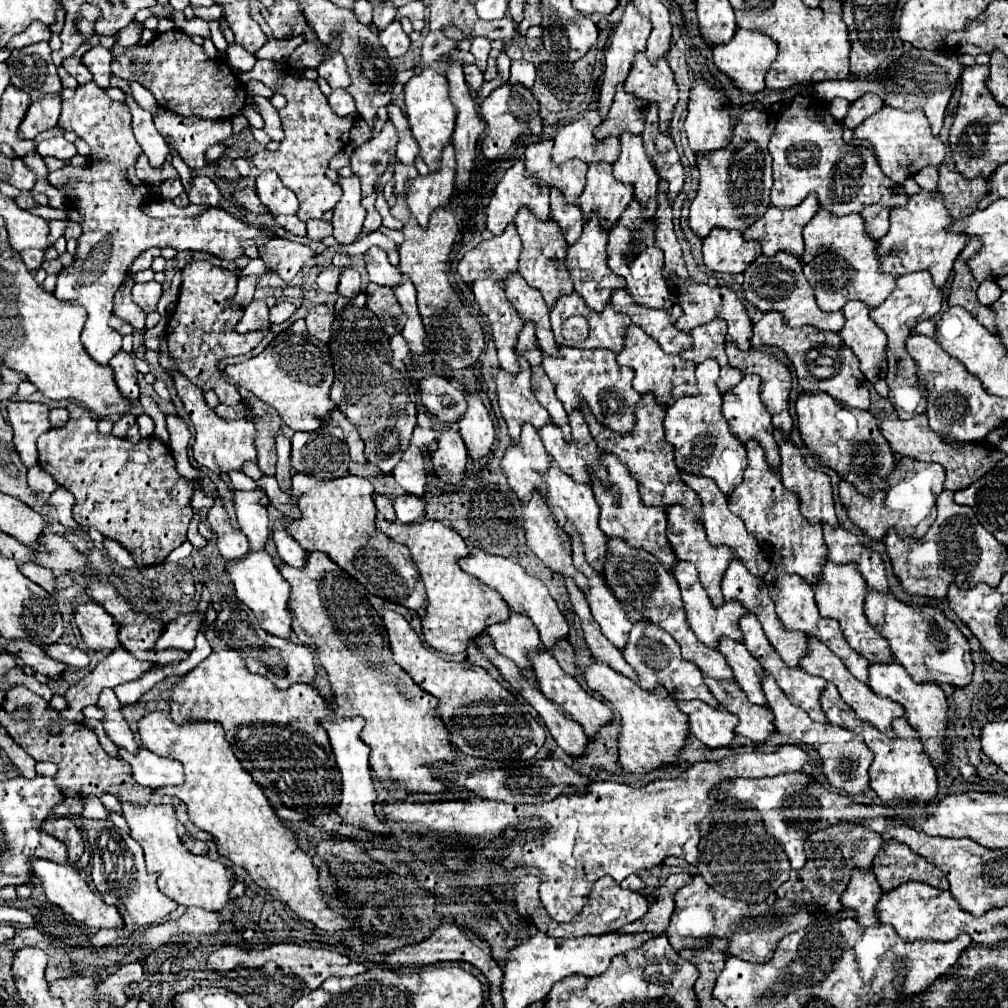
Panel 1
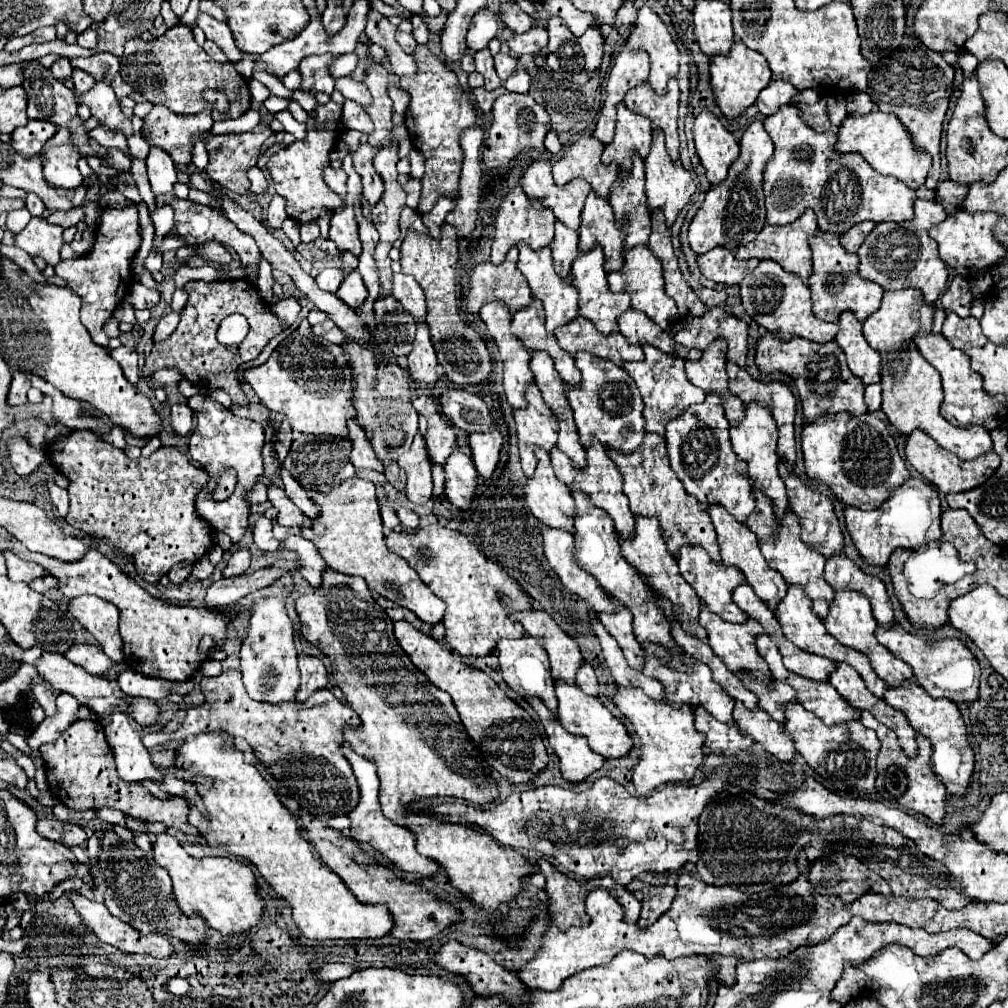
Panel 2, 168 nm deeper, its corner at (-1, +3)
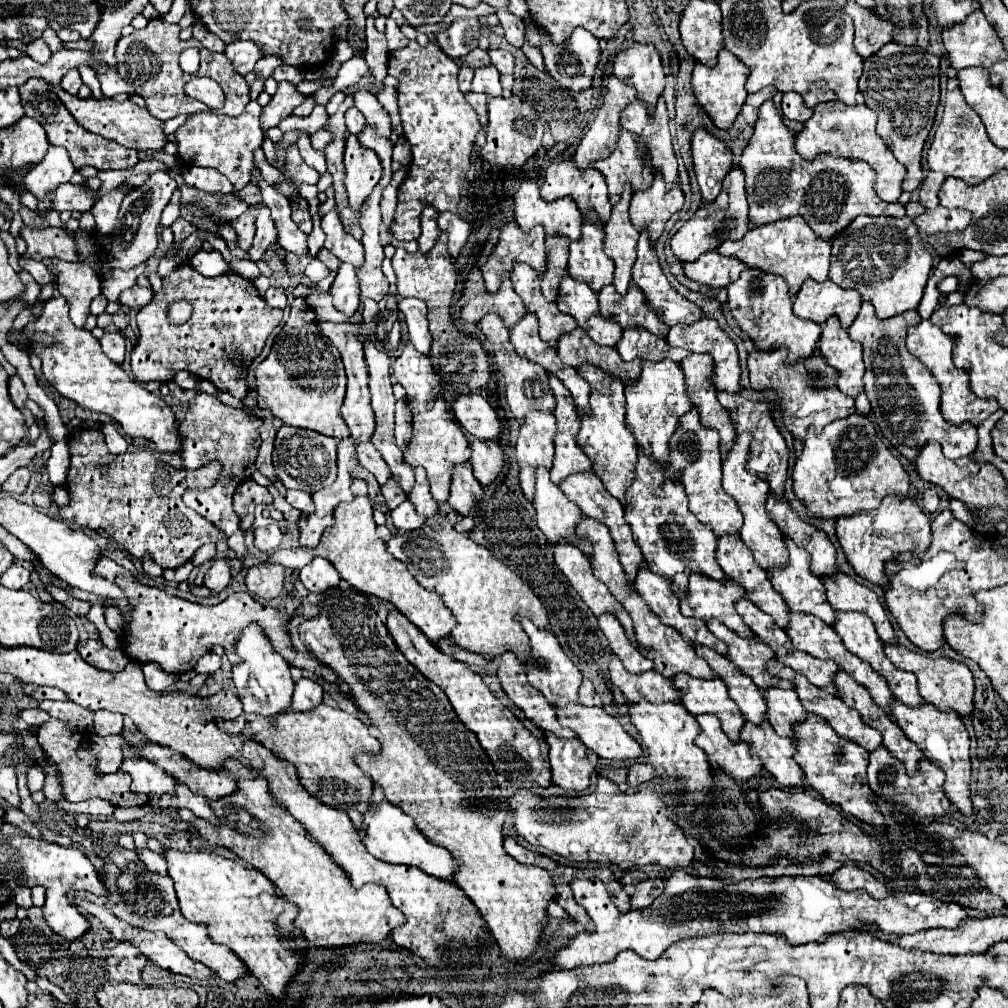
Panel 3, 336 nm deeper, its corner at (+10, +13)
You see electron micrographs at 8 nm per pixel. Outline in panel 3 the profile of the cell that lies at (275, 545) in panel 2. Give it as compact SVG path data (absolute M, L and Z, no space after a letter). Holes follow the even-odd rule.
M272 524L270 528L256 528L254 530L254 546L268 554L268 552L274 552L282 542L282 536L280 536L280 528L276 524Z

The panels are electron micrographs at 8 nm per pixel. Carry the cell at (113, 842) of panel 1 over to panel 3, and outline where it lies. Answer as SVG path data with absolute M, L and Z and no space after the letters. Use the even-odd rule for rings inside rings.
M130 864L128 870L124 870L118 878L118 890L122 892L122 900L112 908L112 912L128 922L130 926L142 928L142 930L154 930L154 932L164 932L166 936L170 936L170 940L174 940L174 944L178 944L194 962L202 962L206 964L210 970L214 970L222 980L226 982L236 982L238 978L242 978L244 974L248 974L246 964L242 964L238 960L238 956L234 956L234 952L230 952L230 948L226 946L218 946L208 938L206 926L204 924L194 924L188 922L180 908L178 908L178 898L174 892L174 884L168 876L158 876L150 870L142 870L136 864Z

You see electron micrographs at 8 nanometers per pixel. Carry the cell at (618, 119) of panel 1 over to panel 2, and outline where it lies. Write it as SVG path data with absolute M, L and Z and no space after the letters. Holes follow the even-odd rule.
M625 102L617 106L617 126L615 136L609 146L605 146L601 162L617 162L619 170L625 172L631 168L631 154L639 152L643 158L651 148L651 122L645 116L633 114Z

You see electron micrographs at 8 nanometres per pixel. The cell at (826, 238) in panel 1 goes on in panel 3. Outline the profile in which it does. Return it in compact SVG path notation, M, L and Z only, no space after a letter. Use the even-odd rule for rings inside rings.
M808 280L794 300L794 314L816 324L826 322L830 316L838 316L842 328L848 330L858 316L860 306L862 298L856 290L844 290L830 280L822 284Z

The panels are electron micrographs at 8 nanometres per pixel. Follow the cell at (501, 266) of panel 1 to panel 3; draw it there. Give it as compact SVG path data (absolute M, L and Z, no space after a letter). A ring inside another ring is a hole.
M510 276L502 280L496 294L484 292L472 298L462 310L462 320L478 324L478 320L482 320L482 316L486 314L500 316L508 328L514 328L514 324L526 314L526 306L522 306L520 296L514 292Z

